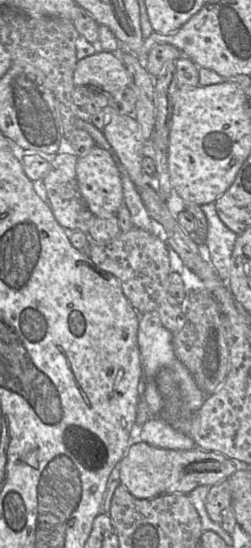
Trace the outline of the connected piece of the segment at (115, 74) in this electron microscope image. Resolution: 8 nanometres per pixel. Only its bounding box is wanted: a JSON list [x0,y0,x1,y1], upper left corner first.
[74,50,130,94]

